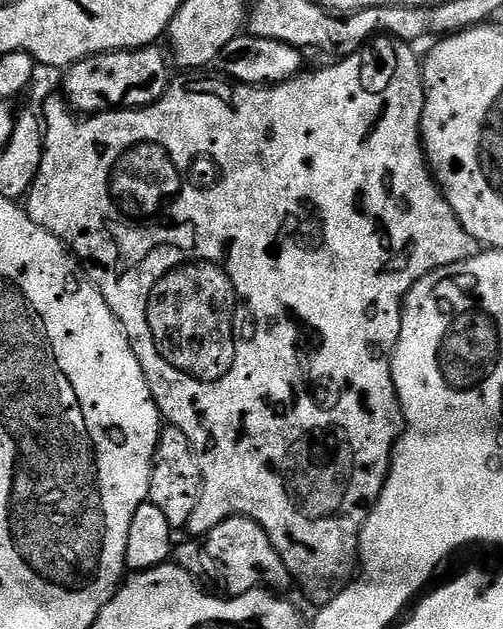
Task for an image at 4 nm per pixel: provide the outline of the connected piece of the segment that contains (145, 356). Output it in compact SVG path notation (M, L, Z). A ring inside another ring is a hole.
M377 37L364 44L361 50L353 55L338 58L330 67L321 67L318 71L306 70L304 73L287 80L285 83L276 85L254 85L251 83L234 83L217 79L177 79L174 78L165 91L165 95L157 103L150 107L136 109L110 109L100 113L81 117L76 123L74 112L67 106L66 100L60 94L53 95L45 103L45 115L43 114L43 130L45 132L45 152L43 161L39 165L39 173L31 185L23 206L28 211L31 221L43 229L51 232L55 238L61 240L70 252L78 260L83 261L84 270L89 280L99 289L106 305L112 309L113 316L121 322L125 336L129 338L131 349L143 369L143 377L147 377L147 385L153 394L155 405L161 410L162 420L166 424L183 429L187 441L191 441L193 452L201 462L203 473L203 493L195 513L191 513L187 531L190 536L204 537L208 535L215 525L219 525L228 519L244 517L254 519L265 530L271 545L279 553L283 565L289 570L289 578L294 584L298 583L309 595L314 595L320 601L328 601L348 587L355 575L355 568L359 563L359 548L361 546L361 526L367 521L370 511L373 510L377 499L381 496L381 490L385 484L385 478L389 475L389 462L393 459L394 446L403 430L401 417L401 403L397 400L397 390L393 384L393 351L397 348L399 333L401 332L401 309L405 305L405 297L410 289L423 277L427 277L432 271L438 271L441 267L450 267L456 263L467 261L479 253L479 244L467 229L459 221L459 217L451 209L451 205L445 200L441 188L437 186L437 180L429 169L425 158L425 149L421 146L421 118L423 117L423 105L425 104L425 77L423 63L413 52L414 48L402 41L388 37Z

